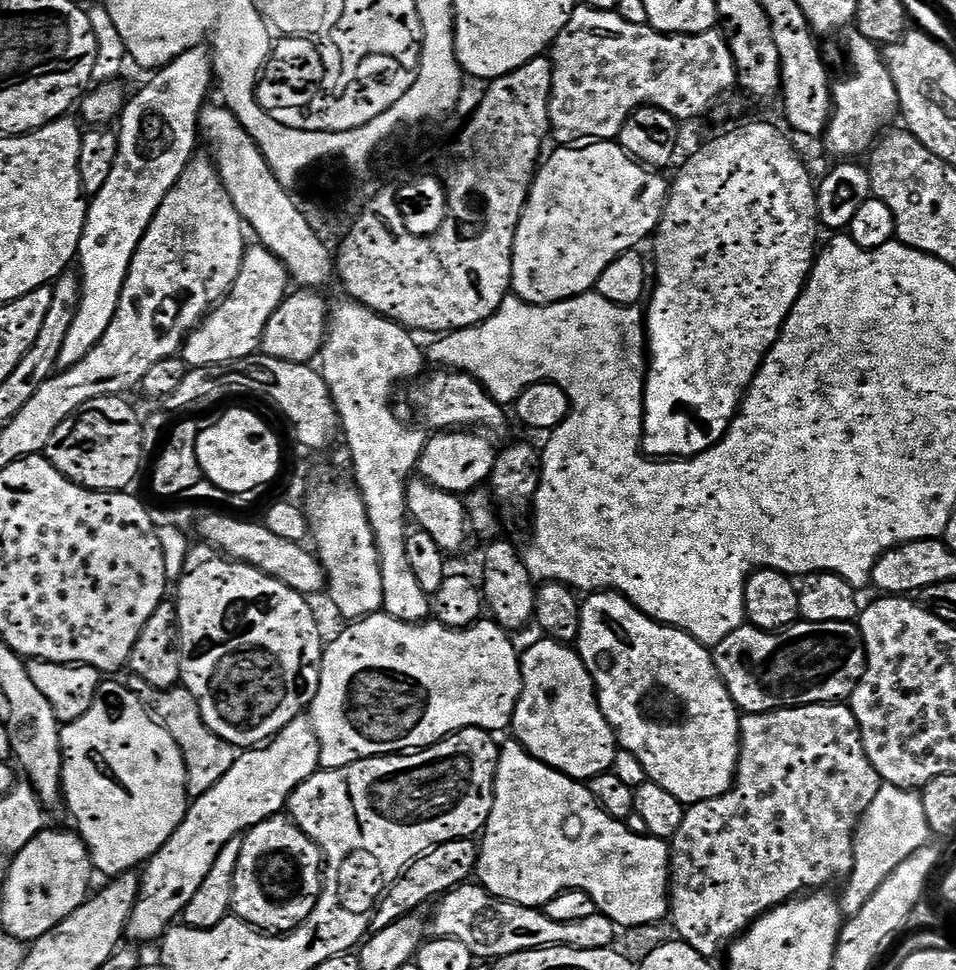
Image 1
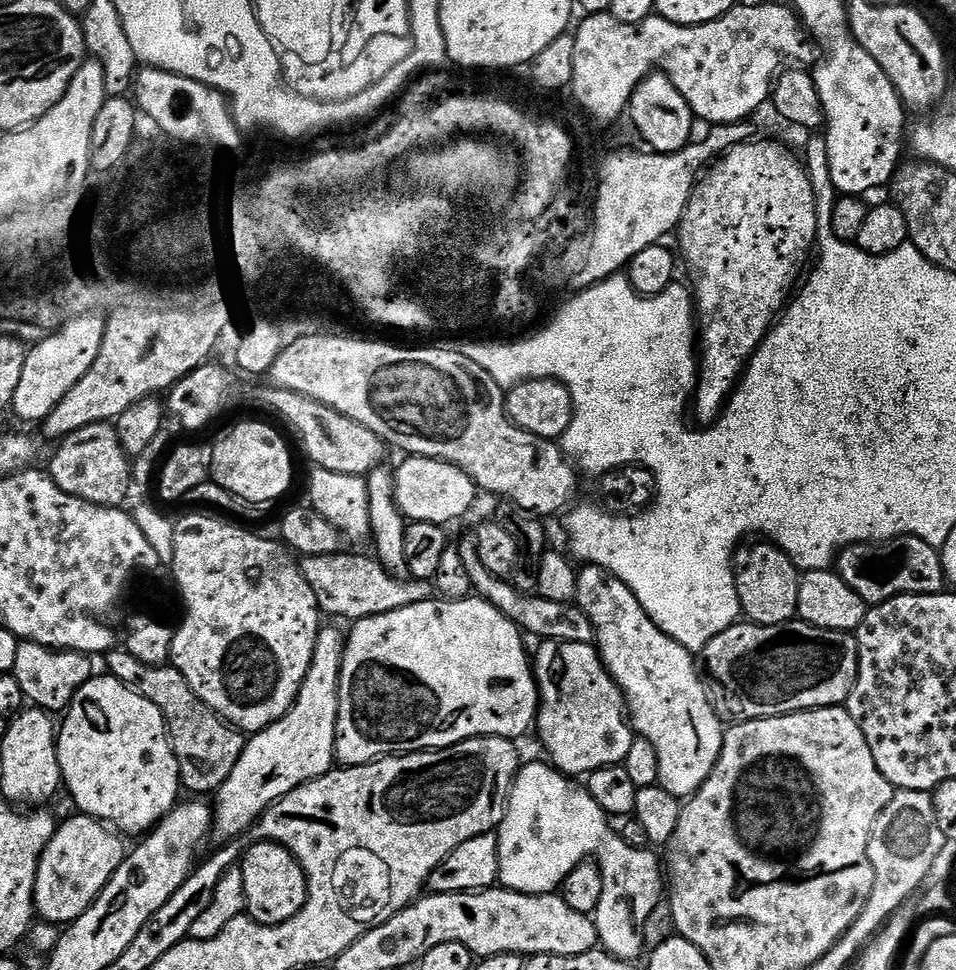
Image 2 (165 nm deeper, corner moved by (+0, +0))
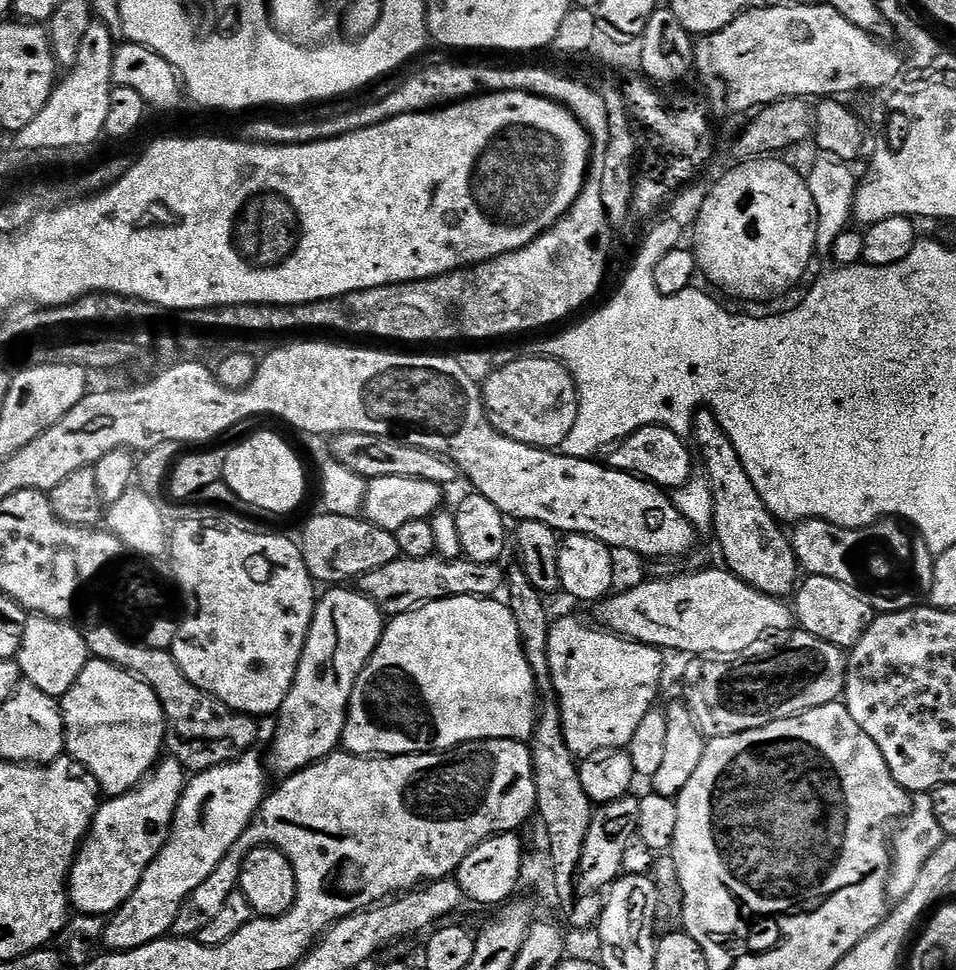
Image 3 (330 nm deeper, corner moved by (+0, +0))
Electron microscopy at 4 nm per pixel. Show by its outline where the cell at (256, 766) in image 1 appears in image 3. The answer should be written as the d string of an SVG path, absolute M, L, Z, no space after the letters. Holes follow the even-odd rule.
M336 586L331 590L325 591L328 592L319 597L316 613L312 619L312 625L308 631L308 637L306 638L306 646L304 647L304 653L300 659L300 665L296 671L296 680L292 683L292 689L290 694L286 698L286 702L281 706L278 713L278 721L280 720L280 725L276 728L276 741L272 744L272 764L270 760L270 768L276 772L281 772L281 777L287 778L289 776L294 776L296 773L301 772L303 768L310 768L313 764L319 763L320 760L327 759L328 756L331 756L333 752L337 751L341 747L343 738L344 738L344 727L346 726L346 718L348 717L348 703L352 697L352 691L356 685L356 679L358 674L362 674L362 670L366 666L366 662L374 654L374 650L378 646L378 642L382 638L384 633L384 626L386 623L386 617L383 612L381 612L379 606L372 601L371 598L364 595L363 592L359 590L353 590L351 592L351 587L348 586Z

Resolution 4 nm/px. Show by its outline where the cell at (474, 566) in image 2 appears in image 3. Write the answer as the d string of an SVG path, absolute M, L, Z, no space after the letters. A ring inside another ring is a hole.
M720 568L688 572L685 576L672 576L669 580L648 580L625 592L617 591L595 605L595 623L614 636L635 640L638 644L648 644L651 648L667 650L669 653L689 652L692 658L740 658L745 655L743 652L747 648L754 647L763 636L771 632L787 633L793 627L793 609L789 605L787 608L783 599L762 594L742 582L733 572Z

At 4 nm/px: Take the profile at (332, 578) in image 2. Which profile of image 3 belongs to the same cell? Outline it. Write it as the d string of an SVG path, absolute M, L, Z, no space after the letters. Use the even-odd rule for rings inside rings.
M433 554L426 558L410 558L404 556L399 560L390 562L386 566L382 566L379 570L370 570L370 574L361 576L358 581L359 591L374 601L379 606L385 617L401 616L407 612L412 612L416 608L422 607L435 600L445 600L446 598L454 598L455 596L483 596L492 598L497 595L496 591L503 589L506 584L505 569L500 569L499 563L495 564L479 564L467 558L458 560L442 560L439 556Z

